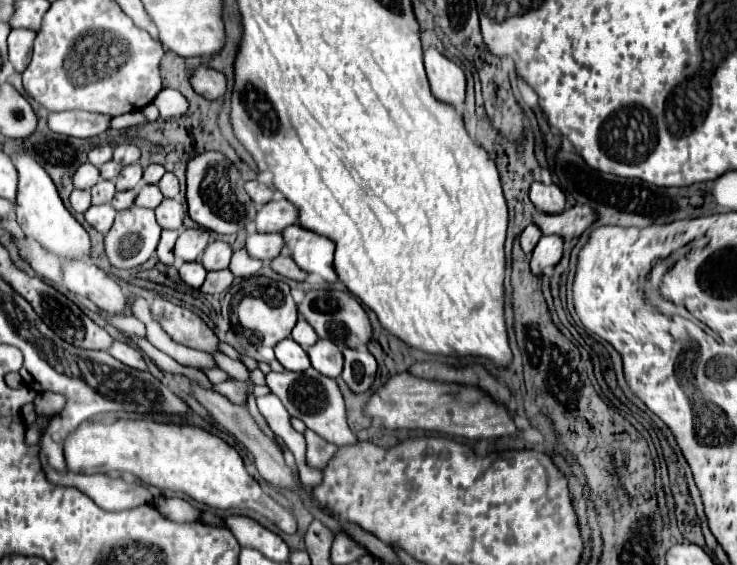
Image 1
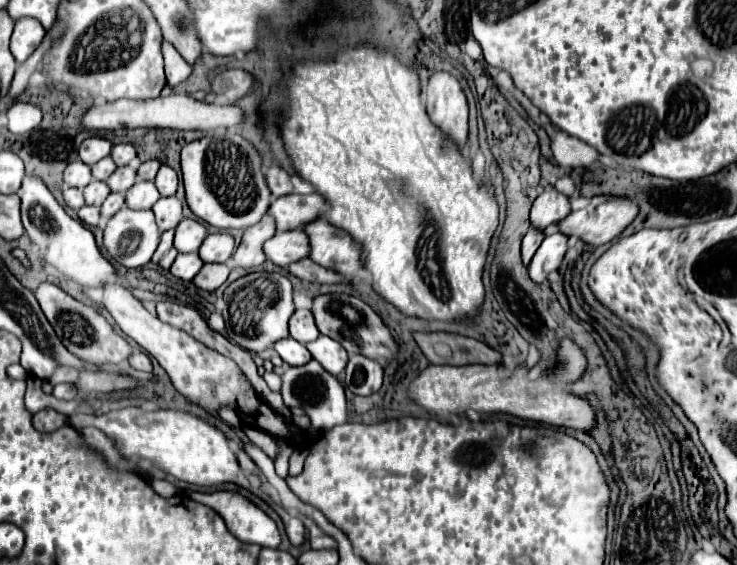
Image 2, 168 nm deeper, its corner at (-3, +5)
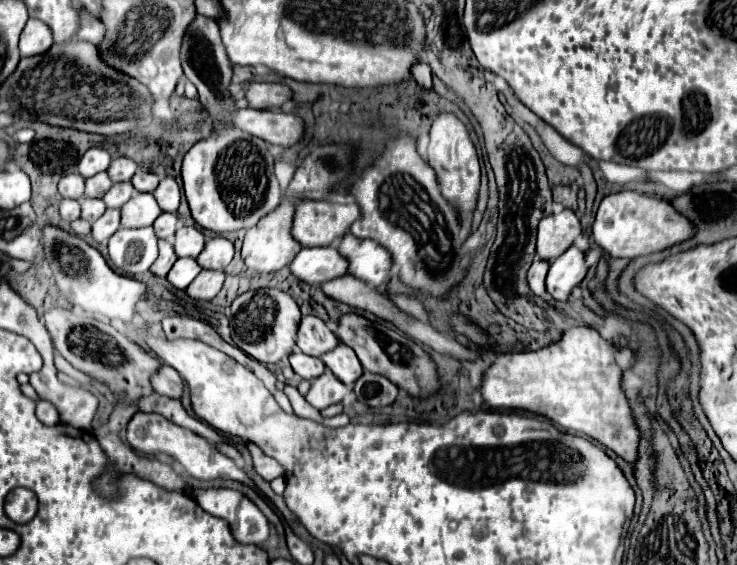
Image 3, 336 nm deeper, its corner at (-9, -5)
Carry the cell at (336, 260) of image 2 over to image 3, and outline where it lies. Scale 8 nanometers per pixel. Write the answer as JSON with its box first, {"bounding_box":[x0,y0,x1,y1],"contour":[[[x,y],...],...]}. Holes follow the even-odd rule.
{"bounding_box":[338,232,392,288],"contour":[[[348,232],[340,240],[338,250],[342,256],[348,258],[352,276],[376,288],[390,282],[392,256],[384,246],[376,244],[374,240],[360,240]]]}

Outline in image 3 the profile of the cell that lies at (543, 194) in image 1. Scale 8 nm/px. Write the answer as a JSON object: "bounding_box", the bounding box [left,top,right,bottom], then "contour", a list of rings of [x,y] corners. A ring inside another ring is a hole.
{"bounding_box":[536,210,582,262],"contour":[[[562,210],[558,214],[542,218],[538,226],[538,242],[536,242],[538,260],[550,262],[556,256],[562,256],[580,234],[582,234],[582,226],[572,210]]]}

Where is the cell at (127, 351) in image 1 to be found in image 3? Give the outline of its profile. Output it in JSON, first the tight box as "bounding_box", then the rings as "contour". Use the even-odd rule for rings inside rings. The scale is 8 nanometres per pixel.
{"bounding_box":[152,366,184,400],"contour":[[[162,366],[154,376],[152,376],[152,386],[158,394],[170,396],[180,400],[184,394],[184,382],[180,374],[172,366]]]}

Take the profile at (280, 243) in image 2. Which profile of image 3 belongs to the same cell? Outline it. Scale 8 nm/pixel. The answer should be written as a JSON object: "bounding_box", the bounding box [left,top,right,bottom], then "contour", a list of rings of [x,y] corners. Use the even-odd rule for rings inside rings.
{"bounding_box":[290,246,350,284],"contour":[[[334,246],[302,248],[290,264],[290,270],[296,278],[308,284],[324,284],[324,280],[334,280],[336,276],[350,274],[348,260],[344,260],[344,256],[340,256]]]}

